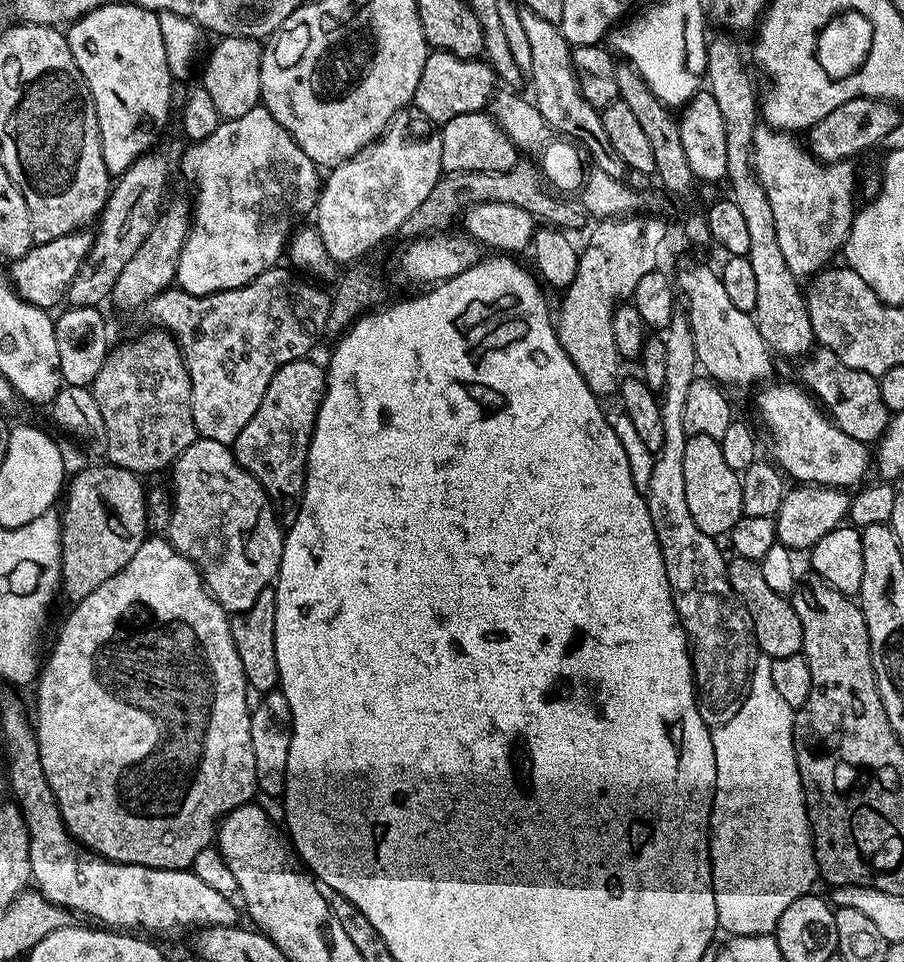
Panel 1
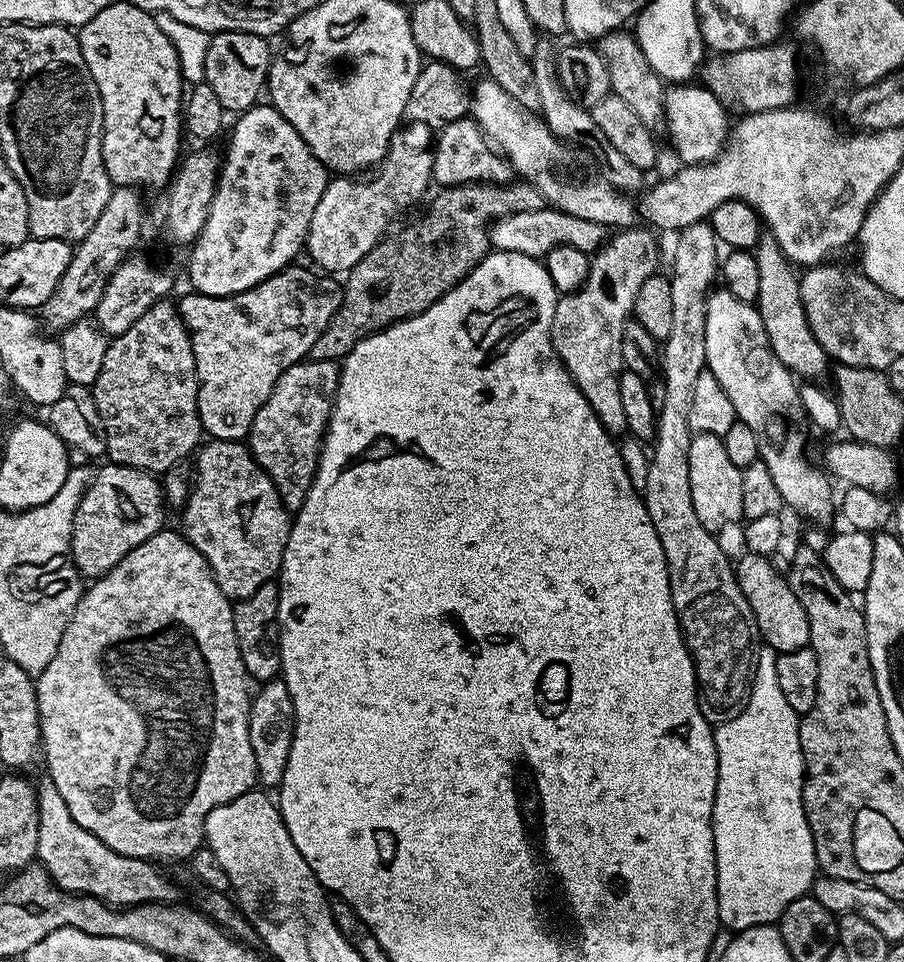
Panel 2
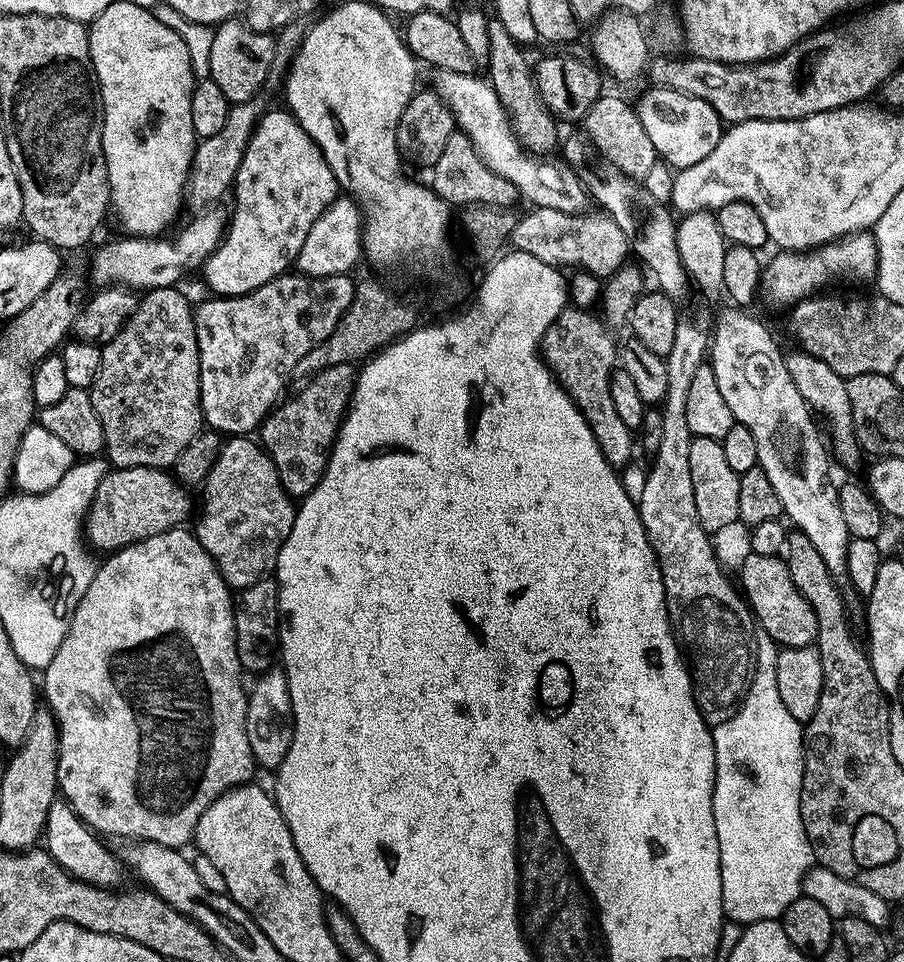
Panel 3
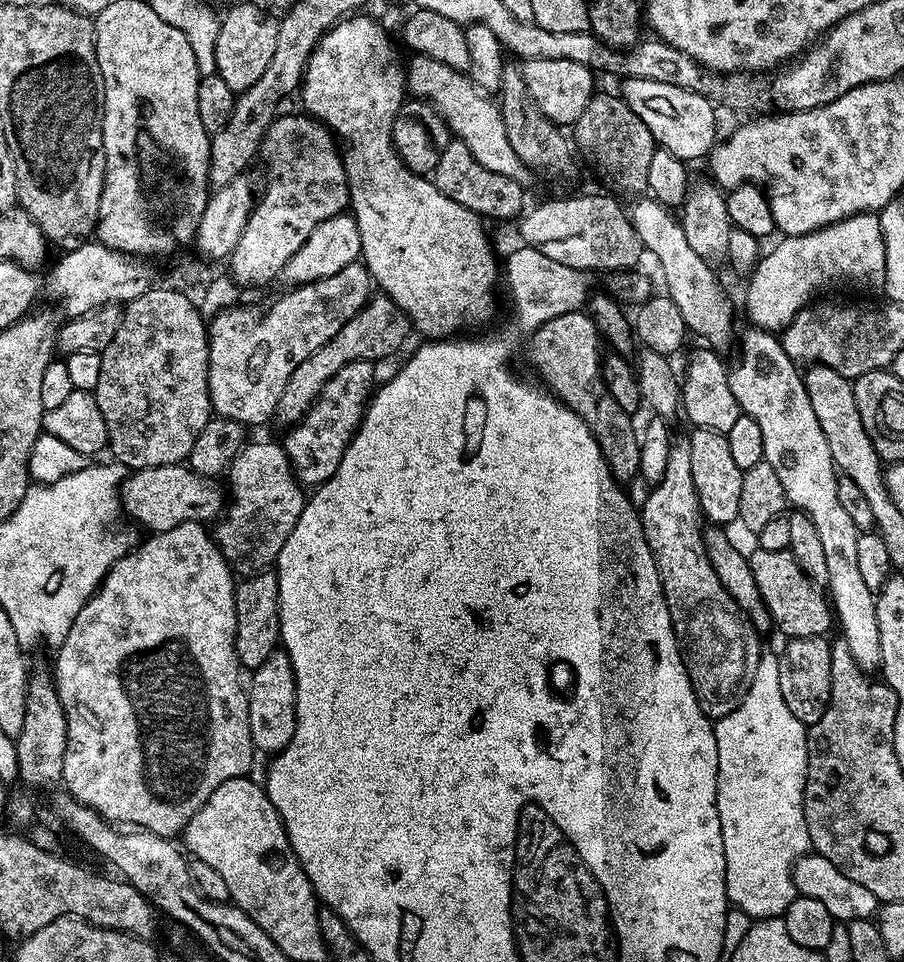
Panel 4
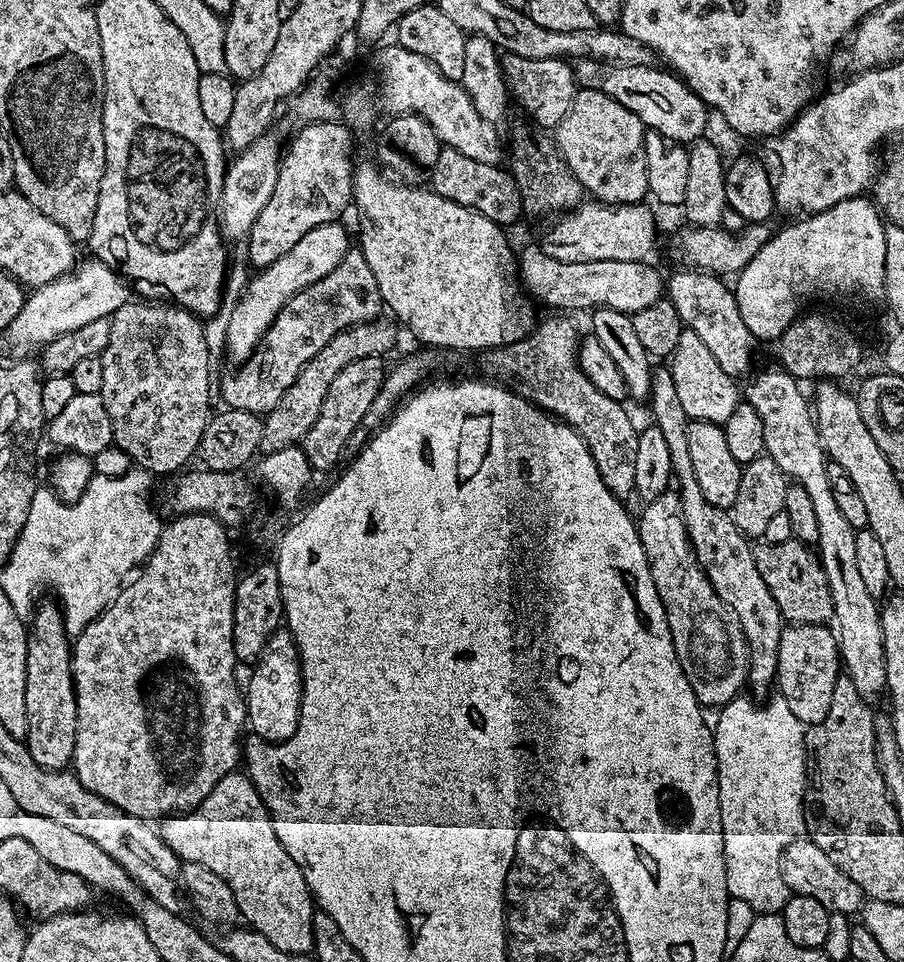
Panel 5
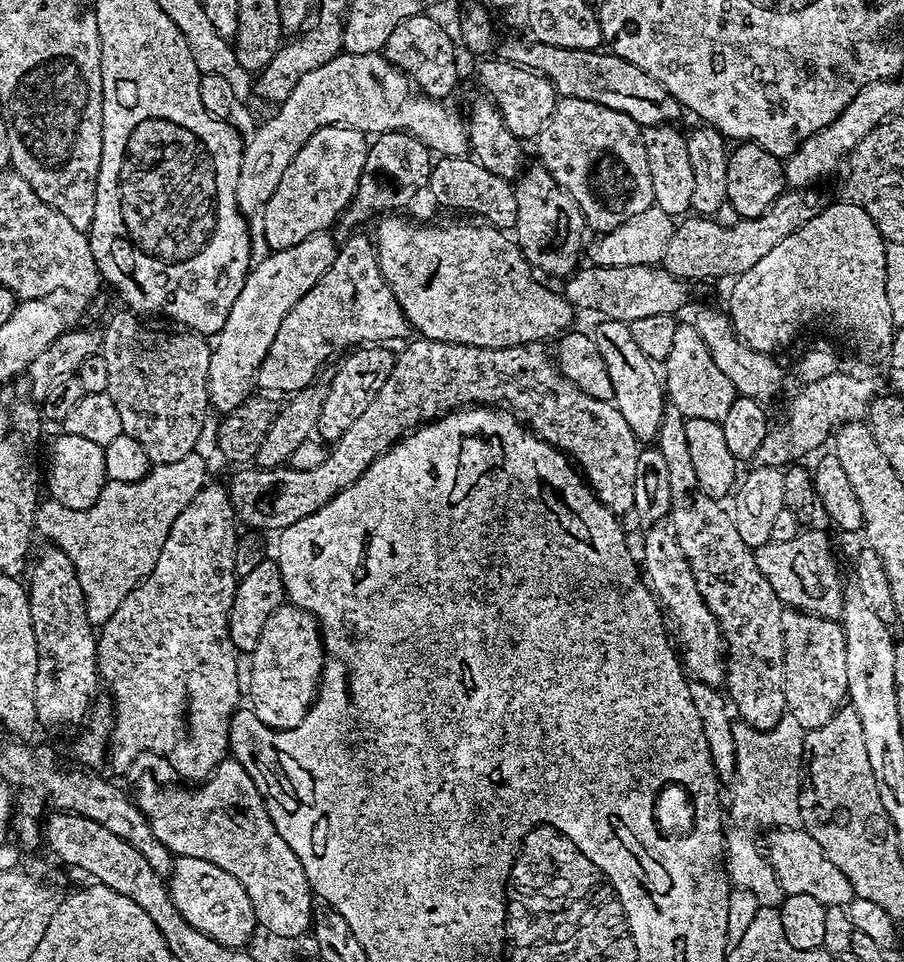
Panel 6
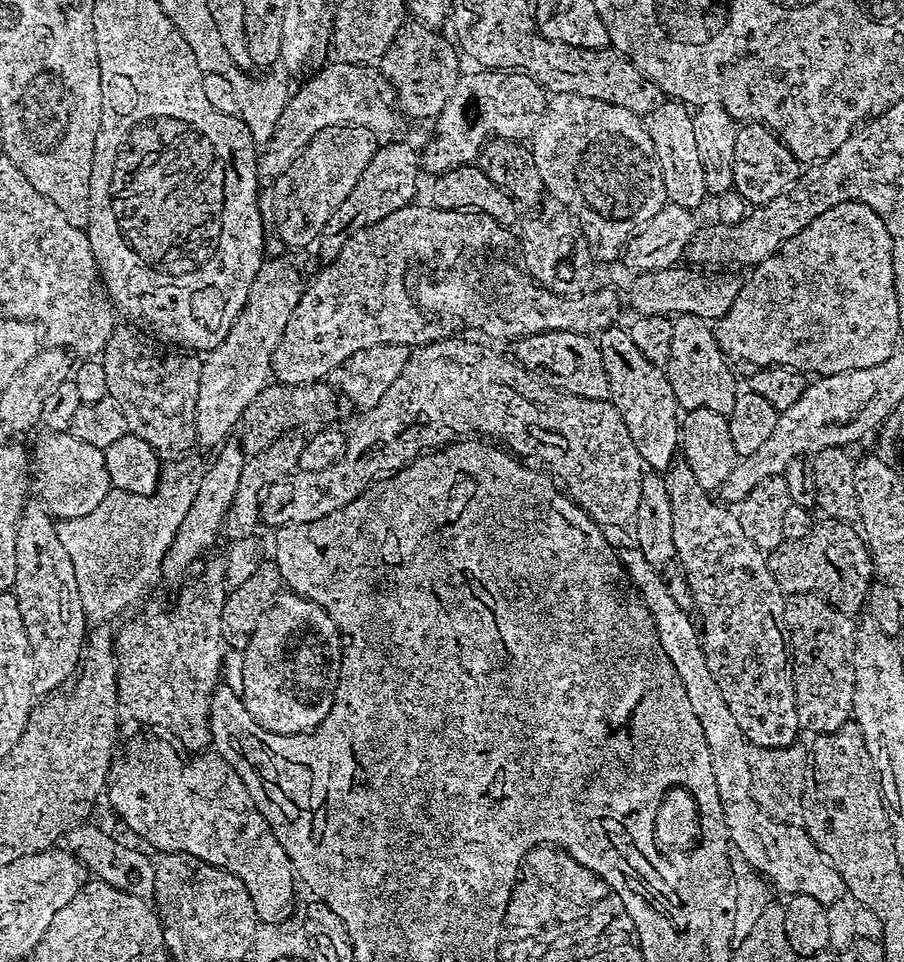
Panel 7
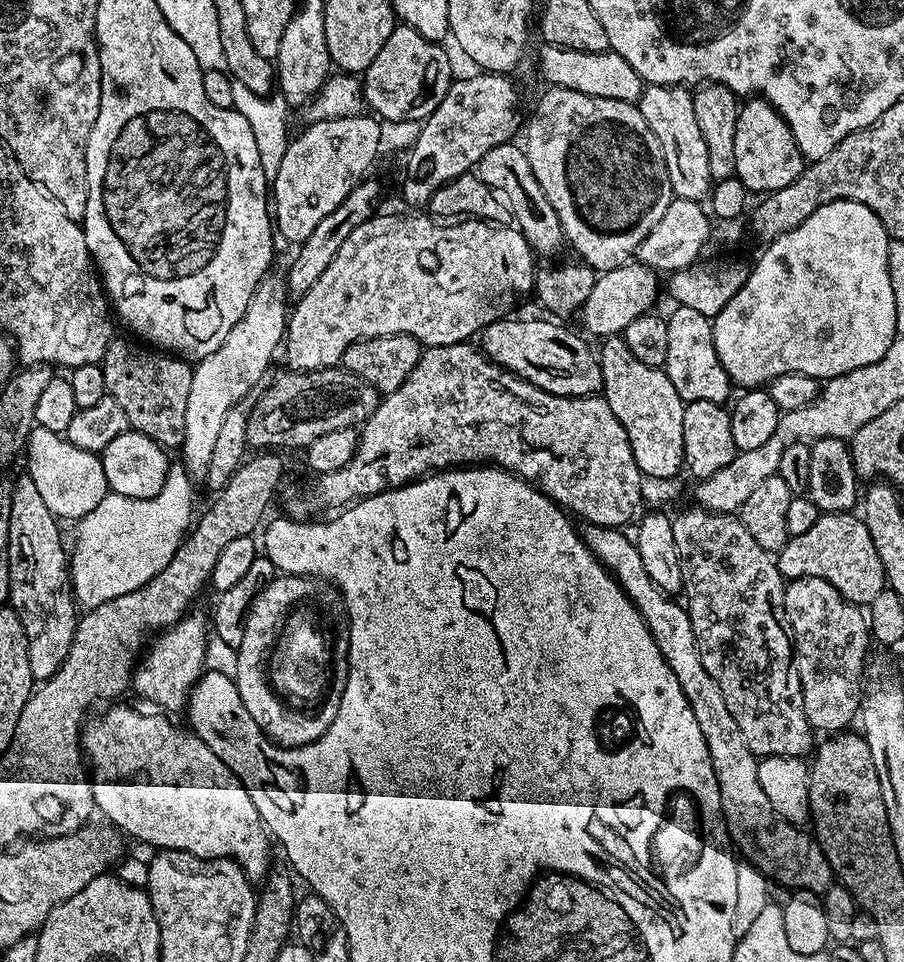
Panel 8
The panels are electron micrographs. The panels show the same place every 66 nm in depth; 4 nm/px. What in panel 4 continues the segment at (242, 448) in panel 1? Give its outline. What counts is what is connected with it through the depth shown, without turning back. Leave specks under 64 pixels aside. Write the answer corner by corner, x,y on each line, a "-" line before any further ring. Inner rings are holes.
355,360
326,382
316,400
308,407
308,413
295,426
289,427
282,439
282,447
288,455
292,472
301,485
319,486
325,484
338,468
342,454
348,449
353,433
360,426
364,410
374,391
372,379
377,365
371,360

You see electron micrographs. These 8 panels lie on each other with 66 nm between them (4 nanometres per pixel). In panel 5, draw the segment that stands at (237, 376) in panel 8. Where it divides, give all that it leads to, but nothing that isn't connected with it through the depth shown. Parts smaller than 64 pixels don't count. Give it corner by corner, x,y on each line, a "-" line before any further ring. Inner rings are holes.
343,223
323,224
314,226
310,234
305,234
291,250
286,250
278,262
270,262
270,266
259,269
256,277
248,284
248,289
240,296
240,301
232,308
228,316
228,329
224,332
224,340
228,343
228,352
236,359
243,362
255,352
262,337
268,335
268,328
274,318
302,290
306,290
314,282
326,278
338,262
350,251
348,232
343,228

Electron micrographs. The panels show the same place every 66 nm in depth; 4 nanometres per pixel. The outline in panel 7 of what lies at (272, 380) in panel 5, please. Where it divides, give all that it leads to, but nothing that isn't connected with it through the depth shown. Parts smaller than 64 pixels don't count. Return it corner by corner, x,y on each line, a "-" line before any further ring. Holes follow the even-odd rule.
420,203
402,206
402,210
394,210
394,214
359,228
339,254
331,257
313,280
307,281
272,355
271,375
275,383
323,381
350,354
366,350
366,346
419,346
441,339
442,332
436,325
439,323
416,303
410,288
404,285
408,260
452,256
459,248
504,248
509,229
490,218
490,214
469,212
466,208
442,210

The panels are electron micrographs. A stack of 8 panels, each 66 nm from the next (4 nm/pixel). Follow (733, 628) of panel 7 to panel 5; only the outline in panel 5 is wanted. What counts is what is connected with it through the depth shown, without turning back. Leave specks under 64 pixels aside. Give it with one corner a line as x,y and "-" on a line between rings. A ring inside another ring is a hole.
657,367
652,374
652,385
648,391
648,400
652,412
656,415
654,425
662,430
670,450
670,462
674,477
674,488
680,497
680,509
684,515
684,525
688,531
688,541
692,544
694,554
708,575
708,581
714,586
718,598
732,611
742,634
748,643
748,684
754,691
772,688
776,682
778,666
778,642
782,631
782,617
774,594
762,582
758,566
752,557
753,549
748,548
749,541
739,530
727,511
710,506
698,487
698,478
694,478
694,466
690,459
690,441
686,439
689,419
682,402
678,399
678,389
674,386
671,367

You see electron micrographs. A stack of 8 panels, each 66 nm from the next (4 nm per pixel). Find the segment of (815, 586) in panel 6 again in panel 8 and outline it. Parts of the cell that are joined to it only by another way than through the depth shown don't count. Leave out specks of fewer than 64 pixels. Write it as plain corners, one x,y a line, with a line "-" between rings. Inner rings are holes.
826,512
806,534
785,542
778,553
778,567
785,581
811,578
825,580
850,604
871,606
878,594
886,591
884,567
878,558
874,540
866,530
863,519
852,512

